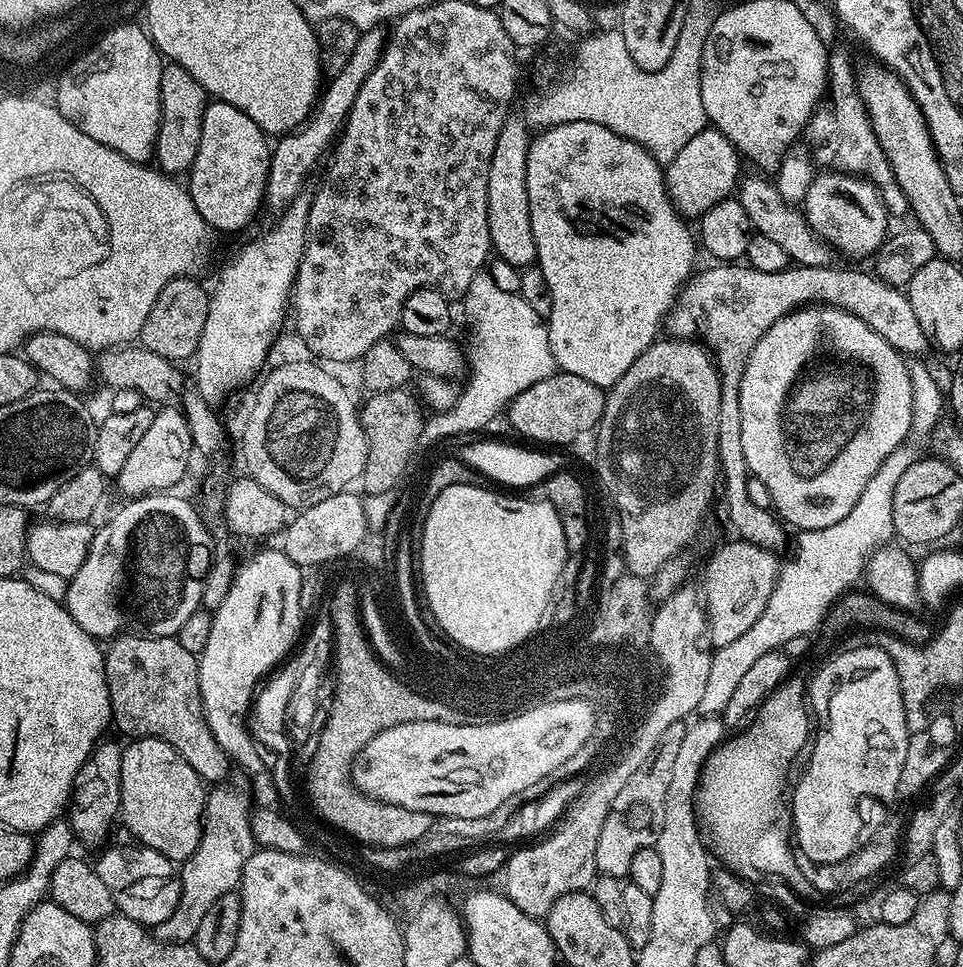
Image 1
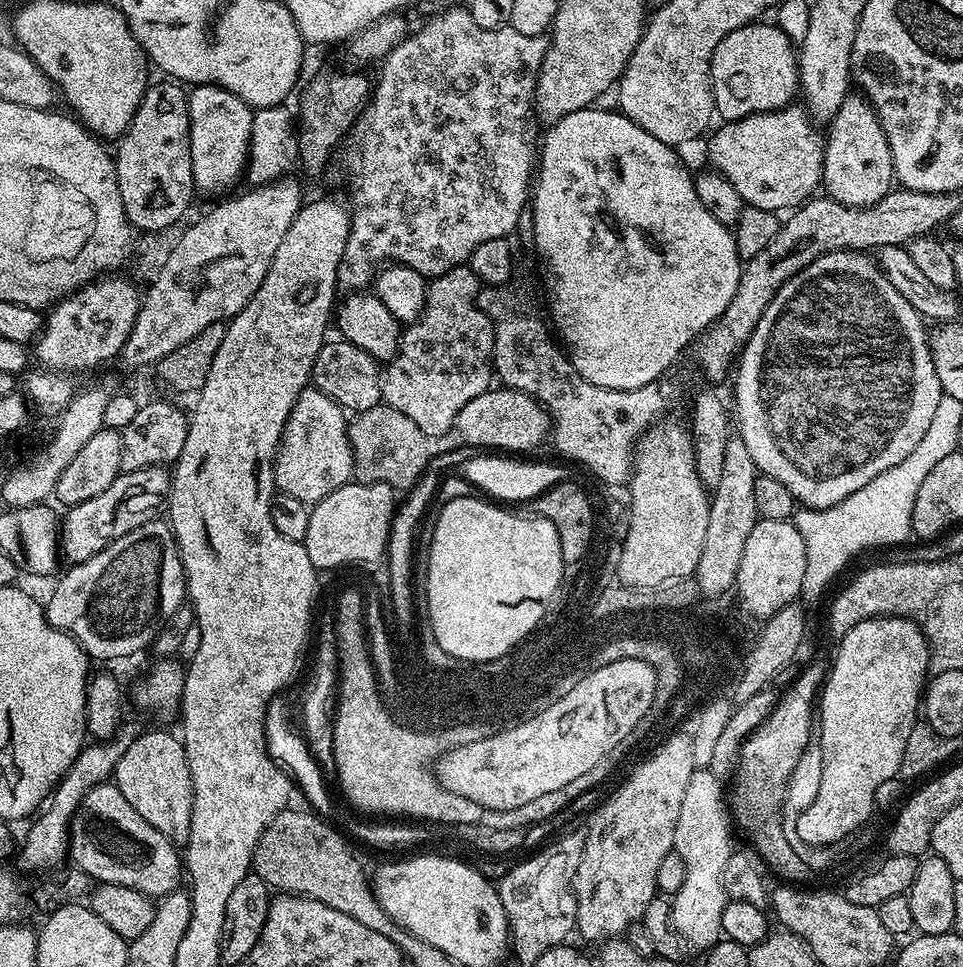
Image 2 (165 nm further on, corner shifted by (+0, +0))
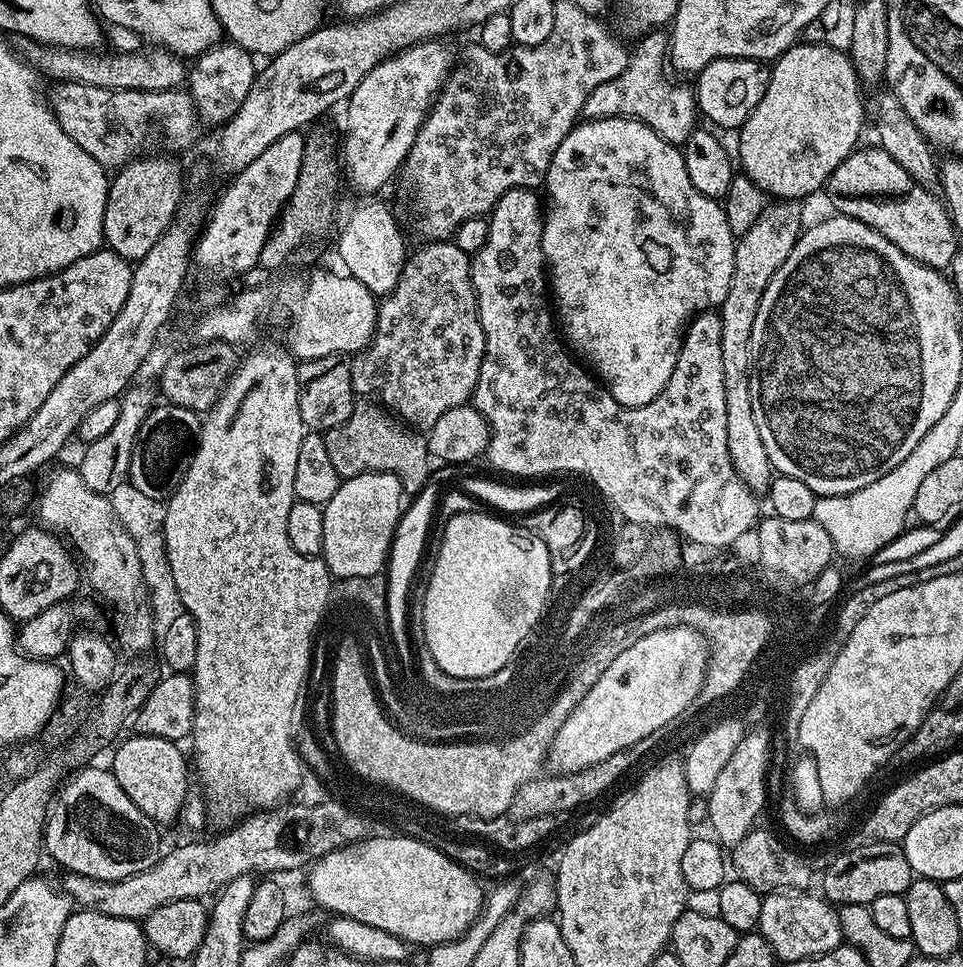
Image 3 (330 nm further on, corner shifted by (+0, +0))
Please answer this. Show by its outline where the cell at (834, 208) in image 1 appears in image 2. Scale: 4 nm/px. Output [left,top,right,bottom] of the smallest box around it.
[822,94,894,208]

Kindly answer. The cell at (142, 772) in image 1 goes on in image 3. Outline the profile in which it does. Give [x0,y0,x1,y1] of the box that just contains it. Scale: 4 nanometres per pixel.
[110,734,190,826]

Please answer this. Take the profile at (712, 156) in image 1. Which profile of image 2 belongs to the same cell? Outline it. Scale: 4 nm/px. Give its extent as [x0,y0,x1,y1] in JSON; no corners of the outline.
[707,102,825,214]

